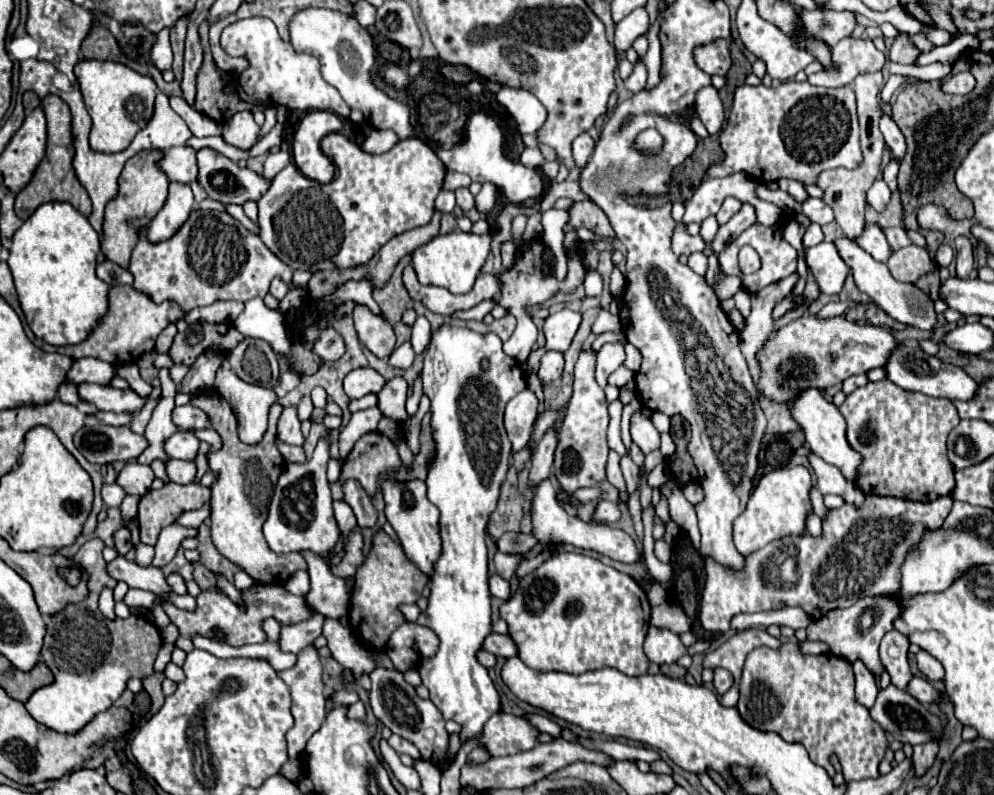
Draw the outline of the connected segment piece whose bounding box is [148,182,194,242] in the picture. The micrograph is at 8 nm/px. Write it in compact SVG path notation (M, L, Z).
M170 182L168 198L160 214L156 214L156 218L150 222L150 228L148 228L150 242L162 242L162 240L172 238L174 232L188 218L192 208L194 208L194 196L192 196L190 186L180 184L180 182Z

